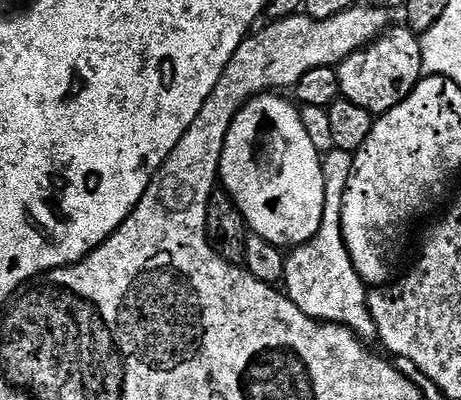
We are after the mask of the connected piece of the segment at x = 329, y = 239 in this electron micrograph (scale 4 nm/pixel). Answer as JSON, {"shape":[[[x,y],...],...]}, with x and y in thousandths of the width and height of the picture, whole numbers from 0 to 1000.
{"shape":[[[720,373],[698,393],[703,430],[703,525],[690,578],[659,613],[644,613],[623,635],[616,655],[614,730],[664,788],[685,803],[720,803],[761,823],[783,853],[818,850],[816,810],[798,775],[798,735],[790,700],[768,678],[768,658],[751,628],[742,588],[742,508],[751,488],[751,458],[759,458],[766,385]]]}

